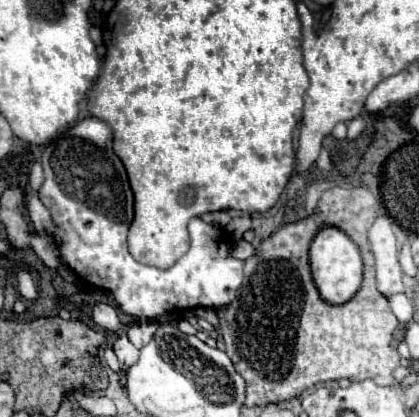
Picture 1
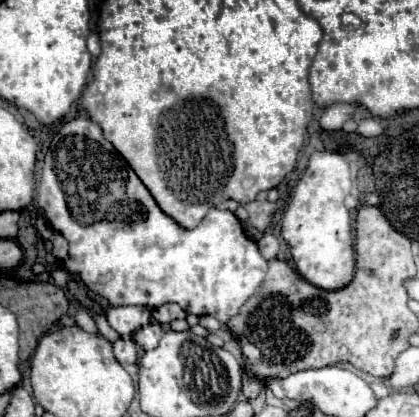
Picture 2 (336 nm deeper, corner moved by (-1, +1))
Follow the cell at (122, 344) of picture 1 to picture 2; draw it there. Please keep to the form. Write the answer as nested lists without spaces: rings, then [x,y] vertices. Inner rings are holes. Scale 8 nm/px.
[[[119,338],[113,342],[113,352],[115,358],[121,364],[135,364],[137,362],[137,346],[131,338]]]

